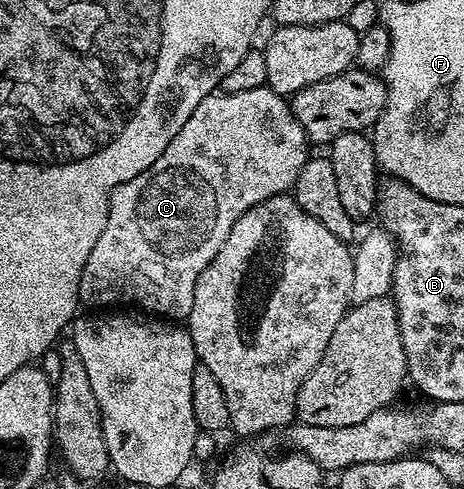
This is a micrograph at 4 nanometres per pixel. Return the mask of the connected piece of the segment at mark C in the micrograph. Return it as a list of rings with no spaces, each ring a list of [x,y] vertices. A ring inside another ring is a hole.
[[[268,87],[256,89],[255,91],[239,91],[238,93],[214,92],[195,111],[191,111],[191,119],[179,127],[179,135],[167,143],[167,151],[147,167],[135,179],[117,186],[109,197],[109,214],[107,215],[107,227],[103,227],[103,235],[95,239],[95,247],[91,247],[91,255],[87,255],[87,263],[83,267],[83,275],[79,279],[79,301],[82,306],[89,307],[129,307],[125,305],[138,305],[141,309],[146,309],[146,314],[156,315],[161,319],[172,319],[181,323],[191,315],[191,303],[195,299],[195,283],[203,271],[219,255],[219,247],[223,247],[223,239],[231,235],[231,227],[246,213],[251,207],[263,203],[272,197],[279,197],[288,194],[292,190],[293,184],[297,182],[299,171],[305,165],[310,156],[310,142],[305,136],[303,127],[293,118],[293,113],[289,110],[289,101],[282,94]]]

